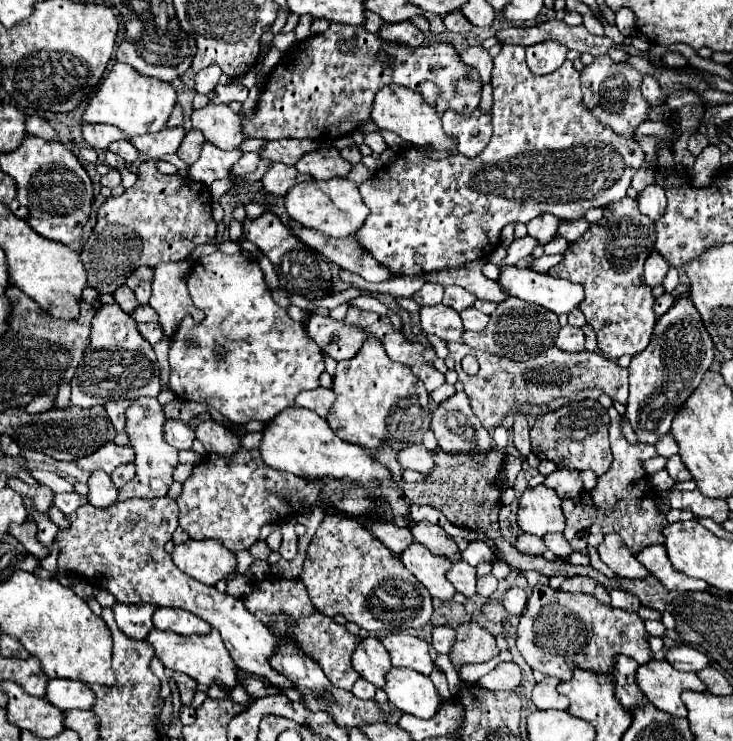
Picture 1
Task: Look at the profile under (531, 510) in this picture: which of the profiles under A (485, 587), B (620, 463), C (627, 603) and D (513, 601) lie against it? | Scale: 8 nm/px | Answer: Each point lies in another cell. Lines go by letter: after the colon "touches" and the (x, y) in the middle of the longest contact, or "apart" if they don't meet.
A: apart
B: touches (563, 515)
C: apart
D: apart

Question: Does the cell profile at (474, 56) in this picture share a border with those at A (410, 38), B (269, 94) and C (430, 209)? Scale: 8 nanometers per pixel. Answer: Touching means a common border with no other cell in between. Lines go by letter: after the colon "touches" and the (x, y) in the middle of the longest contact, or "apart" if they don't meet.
A: apart
B: touches (471, 67)
C: touches (492, 70)

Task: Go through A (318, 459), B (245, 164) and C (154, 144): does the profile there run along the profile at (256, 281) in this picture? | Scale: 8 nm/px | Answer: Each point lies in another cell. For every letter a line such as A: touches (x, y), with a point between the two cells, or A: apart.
A: touches (279, 412)
B: apart
C: apart

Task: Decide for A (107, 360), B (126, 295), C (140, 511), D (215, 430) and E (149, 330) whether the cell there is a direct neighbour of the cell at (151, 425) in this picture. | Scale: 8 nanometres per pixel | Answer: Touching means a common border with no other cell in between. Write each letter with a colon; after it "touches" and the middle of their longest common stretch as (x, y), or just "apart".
A: touches (143, 396)
B: apart
C: touches (141, 498)
D: apart
E: apart

